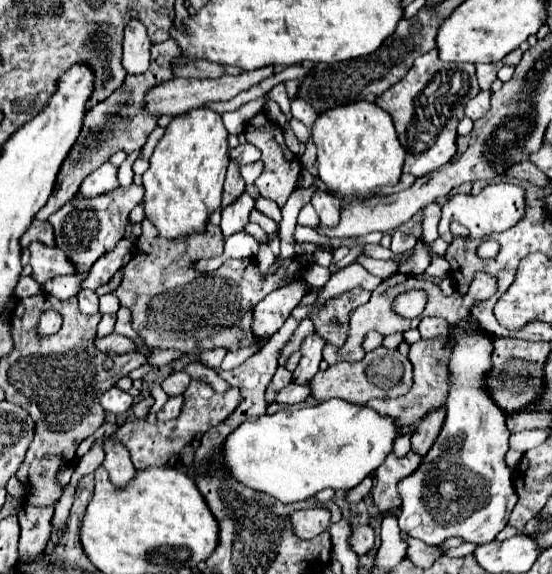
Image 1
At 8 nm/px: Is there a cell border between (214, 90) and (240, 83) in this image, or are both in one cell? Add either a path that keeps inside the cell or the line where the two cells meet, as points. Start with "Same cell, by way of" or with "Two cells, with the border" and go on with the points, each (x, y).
Same cell, by way of (227, 87)

